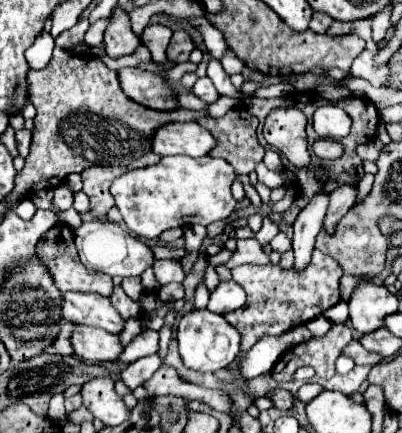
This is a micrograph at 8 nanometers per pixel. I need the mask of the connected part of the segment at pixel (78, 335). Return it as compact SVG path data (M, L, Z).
M84 325L76 327L72 335L72 347L76 357L82 357L94 363L118 361L120 353L124 351L124 345L120 343L118 335L112 335L96 327L84 327Z

